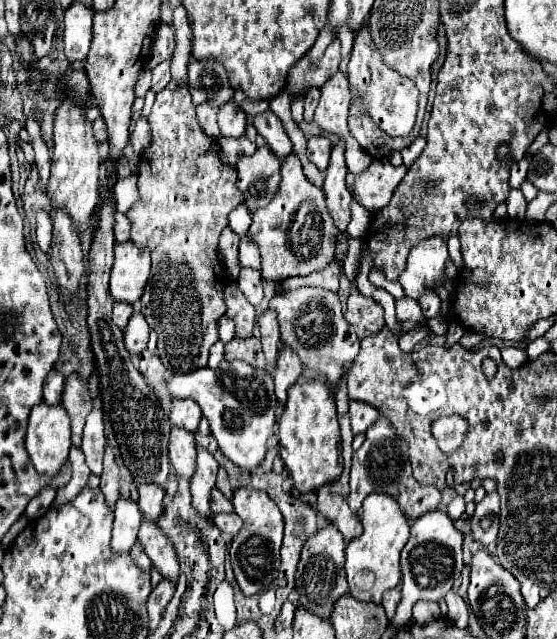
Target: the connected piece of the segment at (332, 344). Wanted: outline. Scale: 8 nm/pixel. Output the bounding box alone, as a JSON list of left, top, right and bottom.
[269,287,357,387]

